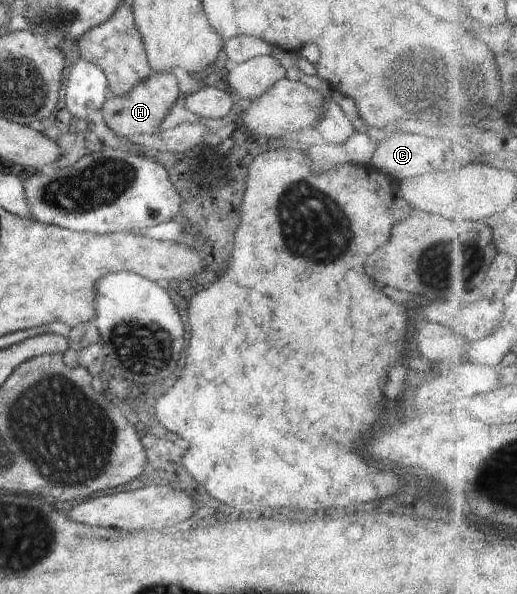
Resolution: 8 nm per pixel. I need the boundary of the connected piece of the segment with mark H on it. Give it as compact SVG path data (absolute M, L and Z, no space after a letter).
M153 73L148 79L138 83L128 95L110 96L103 105L101 122L105 122L107 127L124 141L128 141L131 135L150 135L158 131L158 125L170 113L180 94L180 87L173 73Z

